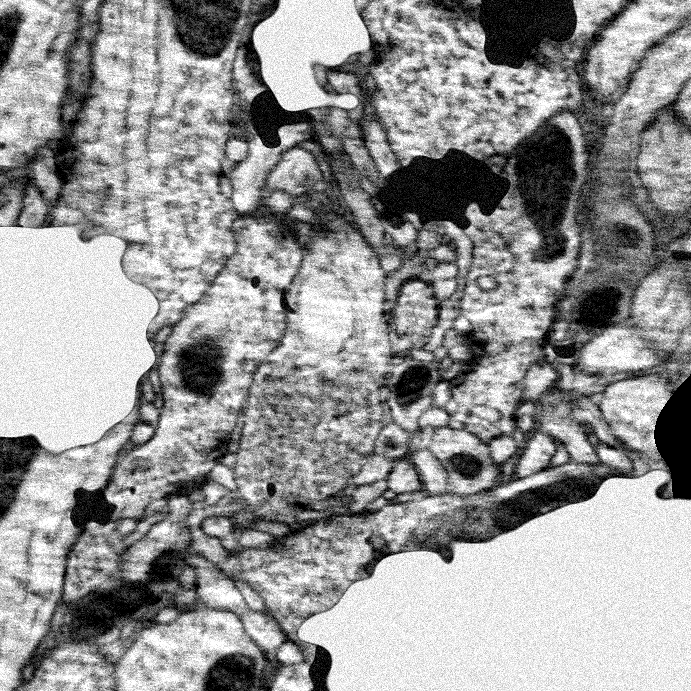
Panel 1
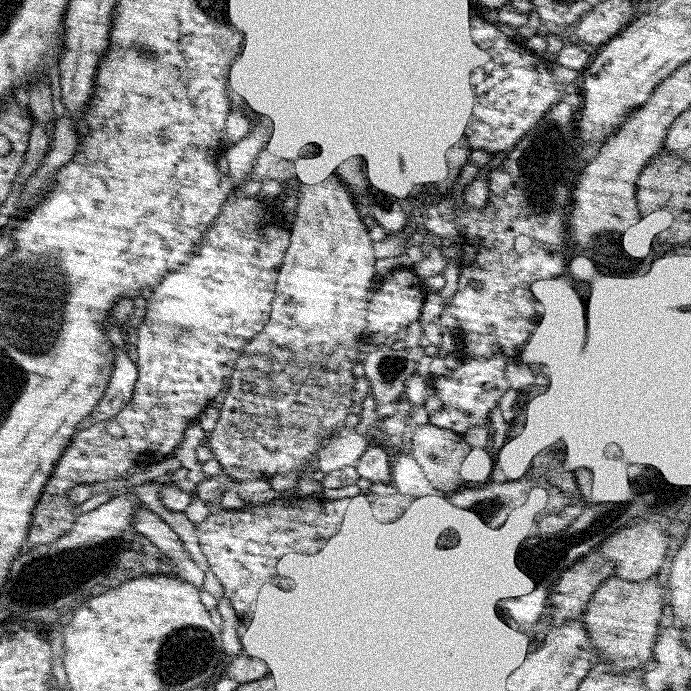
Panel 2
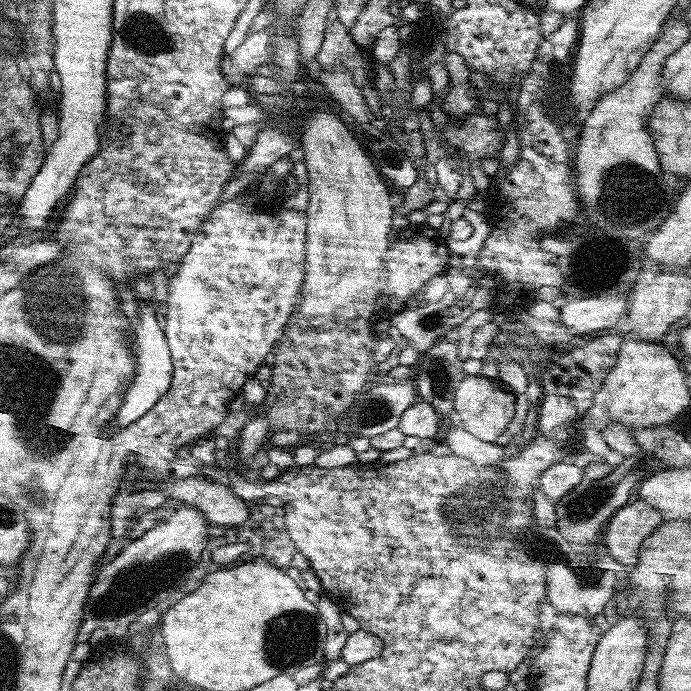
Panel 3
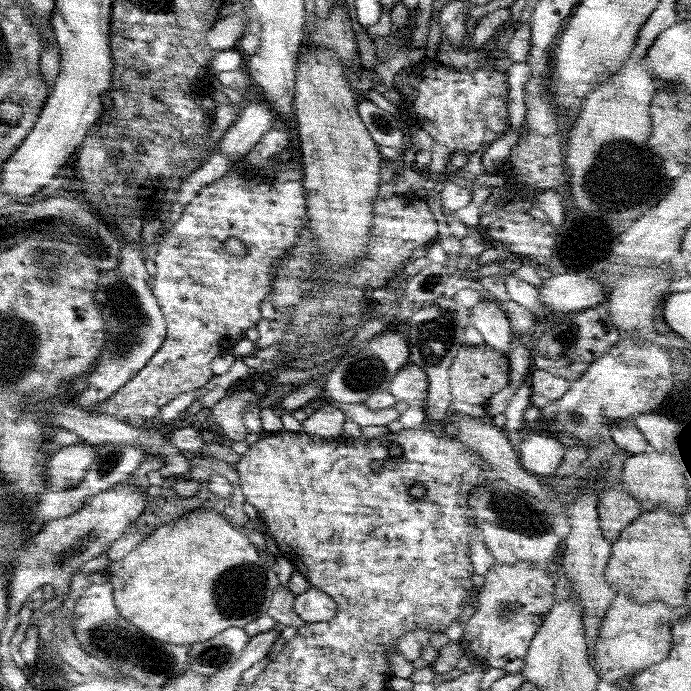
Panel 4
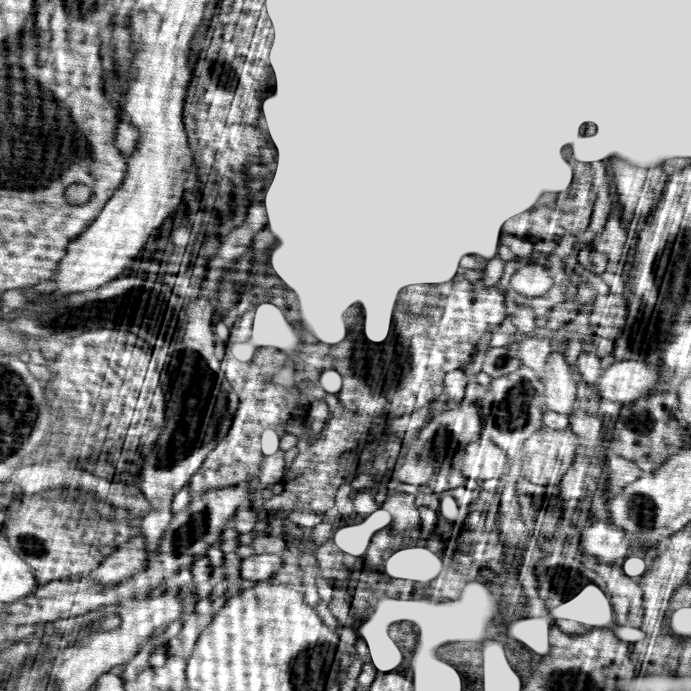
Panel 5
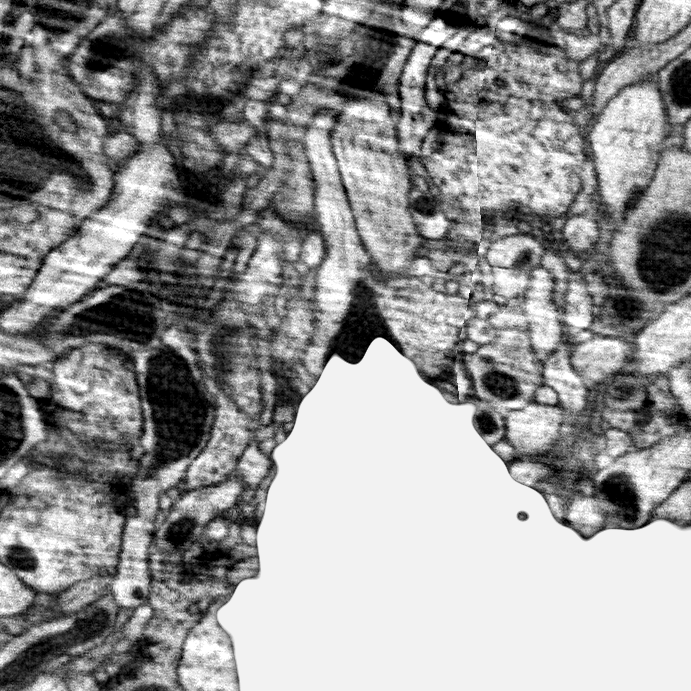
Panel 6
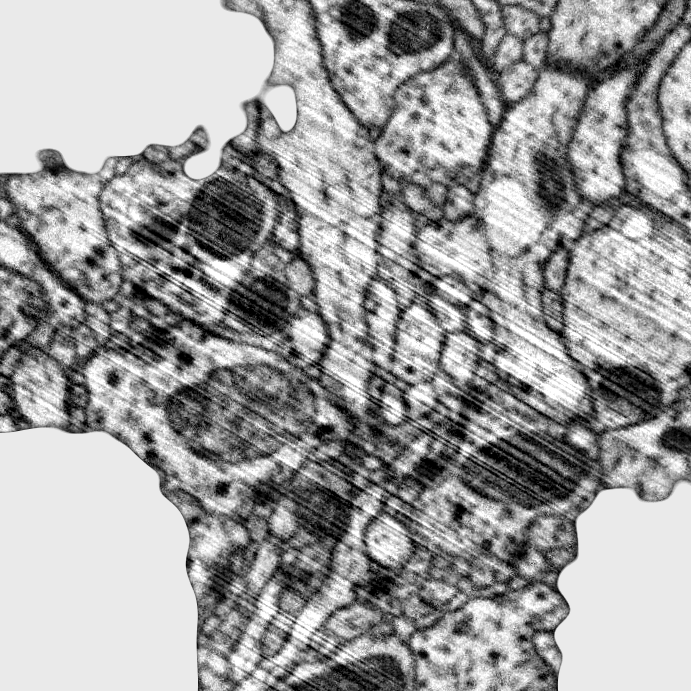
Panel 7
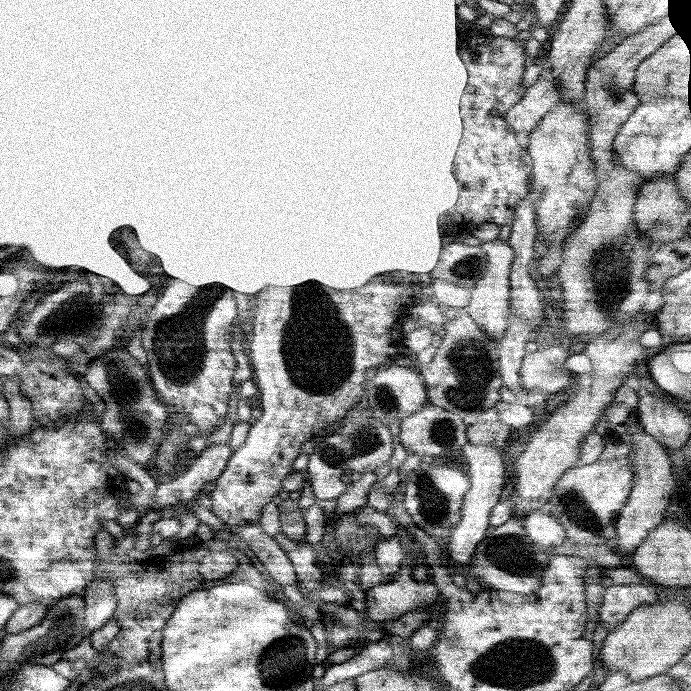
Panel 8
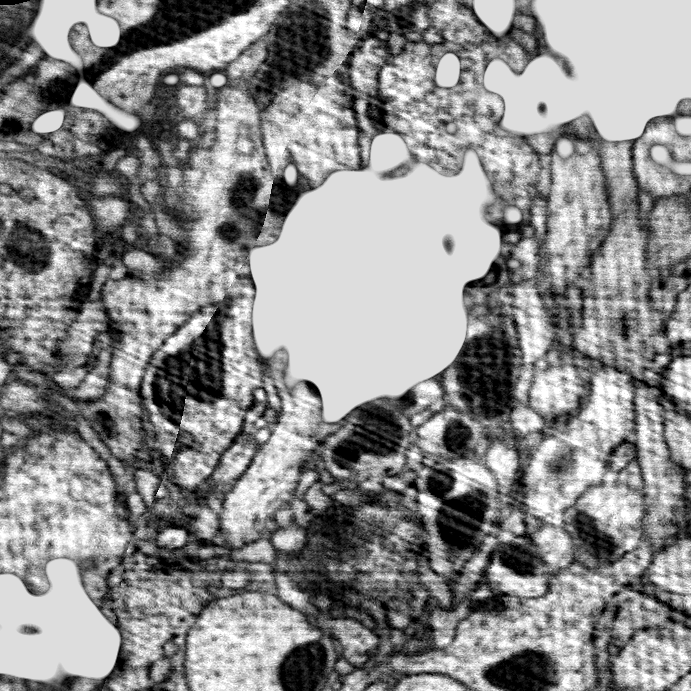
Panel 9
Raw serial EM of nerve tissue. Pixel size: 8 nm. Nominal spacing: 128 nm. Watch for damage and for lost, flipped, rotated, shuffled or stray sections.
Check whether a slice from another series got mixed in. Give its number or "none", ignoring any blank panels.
7

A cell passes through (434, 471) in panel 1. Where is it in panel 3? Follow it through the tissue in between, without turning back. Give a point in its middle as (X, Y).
(483, 454)

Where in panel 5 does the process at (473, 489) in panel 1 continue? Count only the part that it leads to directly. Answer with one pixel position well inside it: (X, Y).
(547, 457)

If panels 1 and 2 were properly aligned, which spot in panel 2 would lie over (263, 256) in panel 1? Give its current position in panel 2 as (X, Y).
(253, 233)

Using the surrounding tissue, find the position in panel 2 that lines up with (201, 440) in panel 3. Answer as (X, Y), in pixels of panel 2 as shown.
(159, 457)

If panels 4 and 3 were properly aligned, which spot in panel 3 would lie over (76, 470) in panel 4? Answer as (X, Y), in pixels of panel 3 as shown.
(129, 520)

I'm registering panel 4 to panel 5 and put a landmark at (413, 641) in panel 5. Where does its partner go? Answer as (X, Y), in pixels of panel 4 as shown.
(344, 560)

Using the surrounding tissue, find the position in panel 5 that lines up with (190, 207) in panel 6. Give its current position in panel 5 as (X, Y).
(211, 200)

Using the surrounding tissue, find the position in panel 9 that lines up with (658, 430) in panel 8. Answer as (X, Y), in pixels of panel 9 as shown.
(673, 437)

